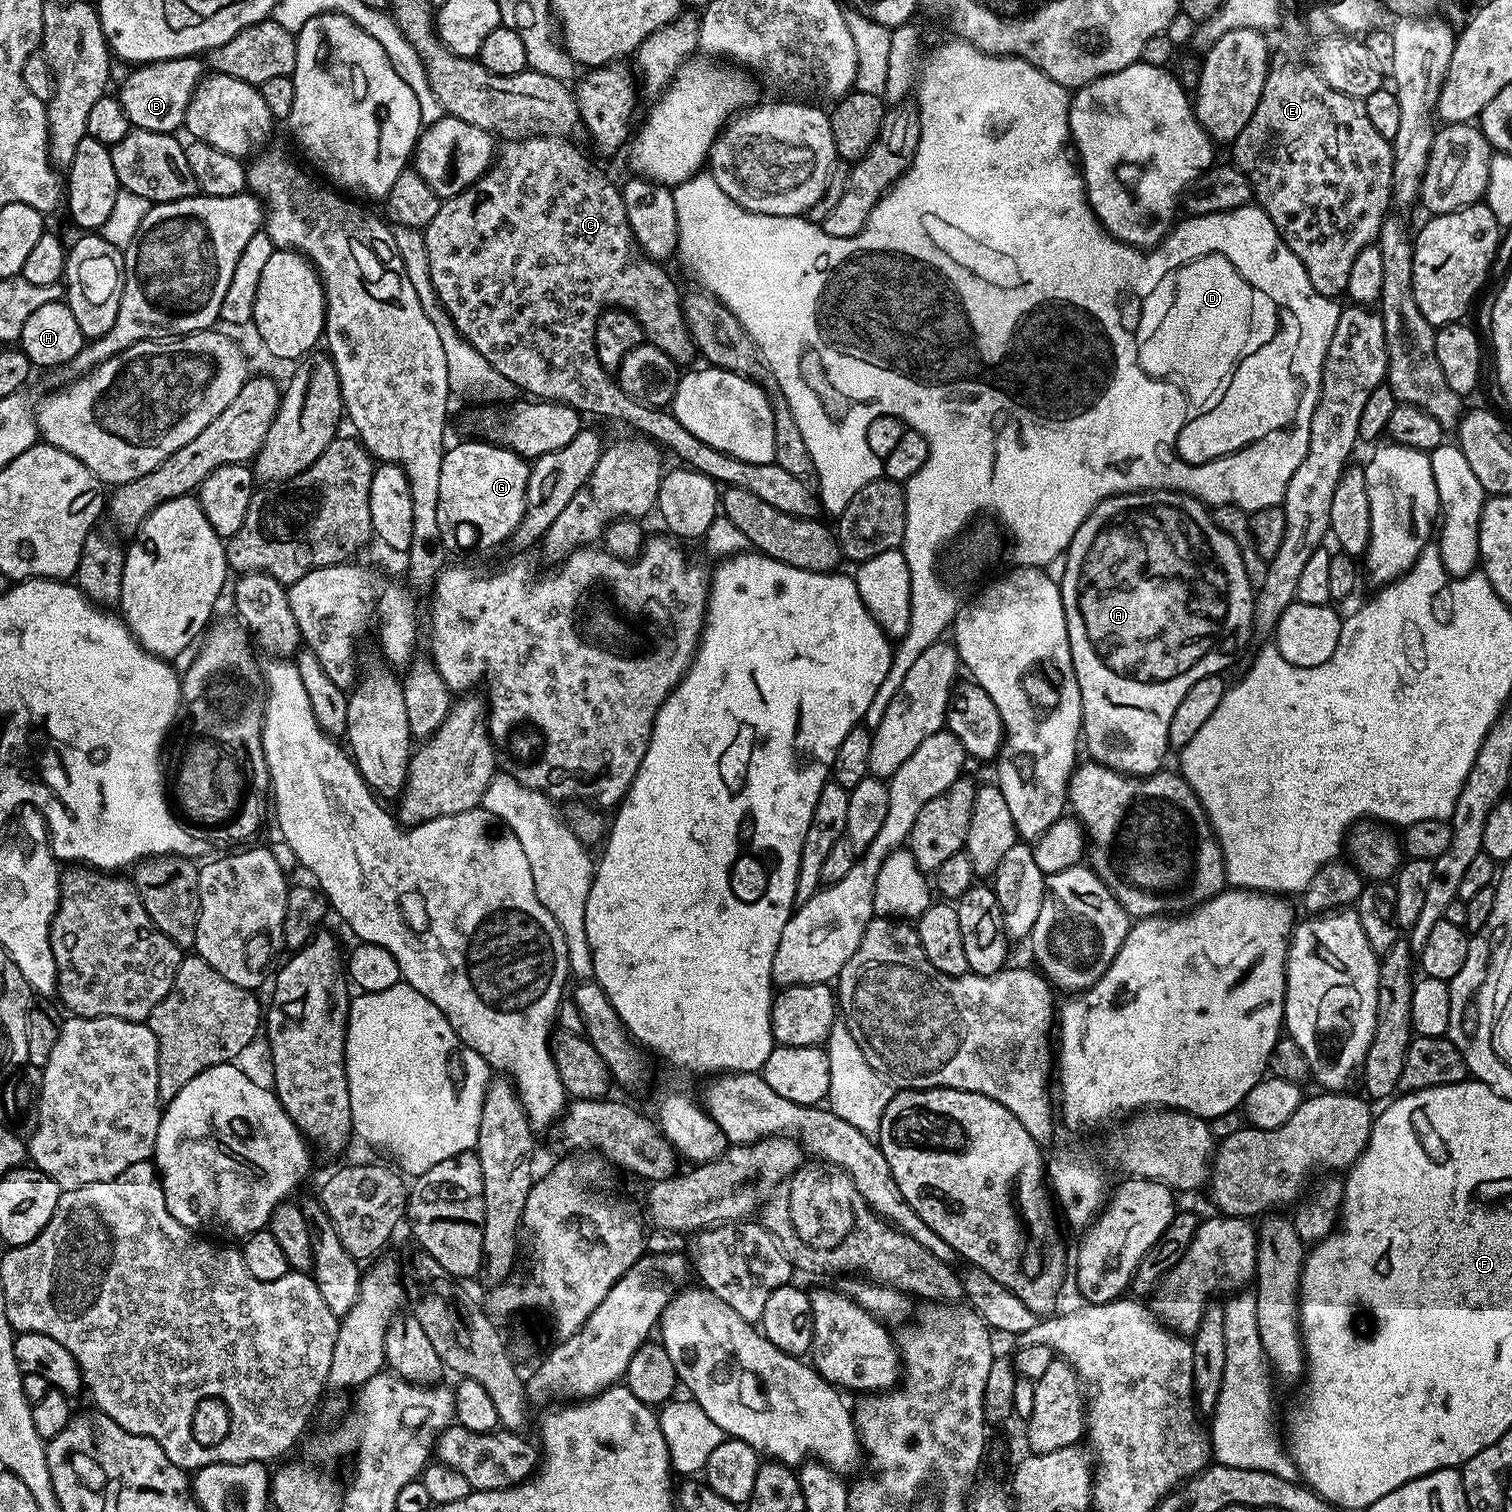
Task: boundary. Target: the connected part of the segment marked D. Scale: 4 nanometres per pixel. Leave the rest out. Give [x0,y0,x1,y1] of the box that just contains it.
[1136,256,1254,410]

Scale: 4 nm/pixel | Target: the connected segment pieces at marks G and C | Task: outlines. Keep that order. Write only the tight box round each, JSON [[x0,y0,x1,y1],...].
[[438,438,529,552],[423,134,822,517]]

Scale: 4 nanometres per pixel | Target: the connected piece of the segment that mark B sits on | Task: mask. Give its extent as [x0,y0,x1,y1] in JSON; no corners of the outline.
[118,56,206,133]

